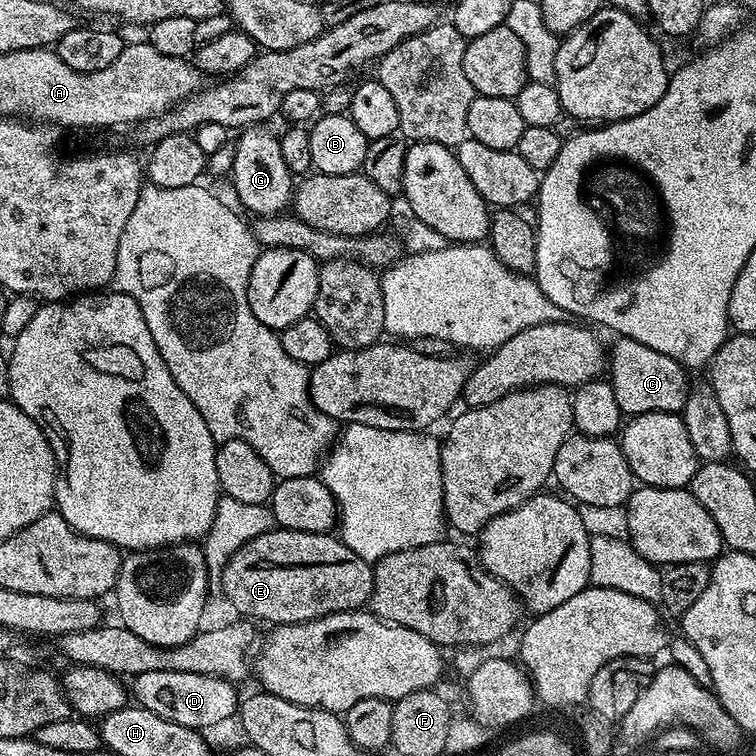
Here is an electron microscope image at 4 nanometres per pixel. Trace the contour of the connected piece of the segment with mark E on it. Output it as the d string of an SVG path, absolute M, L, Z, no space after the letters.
M279 526L272 527L268 532L258 534L252 541L246 542L236 553L233 554L229 561L226 562L222 570L218 585L226 599L232 603L232 608L241 617L247 618L253 622L261 622L265 620L268 626L275 626L278 624L301 624L302 622L310 622L317 620L323 616L330 614L338 614L339 612L354 612L363 609L365 605L372 599L372 591L374 590L374 574L372 573L373 565L367 560L358 558L358 554L354 554L354 550L346 547L343 540L337 538L335 535L326 532L299 532L298 530L290 530L289 528L282 528Z

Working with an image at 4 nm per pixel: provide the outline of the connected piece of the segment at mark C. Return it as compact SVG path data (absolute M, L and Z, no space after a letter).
M622 336L613 341L606 360L606 372L621 413L628 418L651 412L683 413L686 398L690 395L689 373L684 365L674 358L666 358L666 354L658 354L658 350L650 350L650 346L642 346L642 342L634 342L634 338Z

